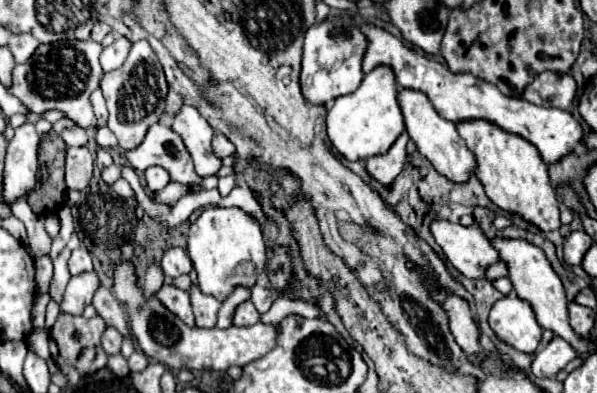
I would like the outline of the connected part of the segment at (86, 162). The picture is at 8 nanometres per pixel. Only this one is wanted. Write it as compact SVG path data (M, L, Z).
M68 148L66 152L66 186L84 190L92 176L92 158L88 148Z

